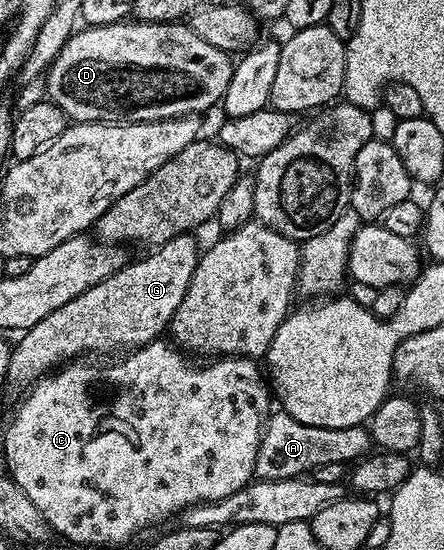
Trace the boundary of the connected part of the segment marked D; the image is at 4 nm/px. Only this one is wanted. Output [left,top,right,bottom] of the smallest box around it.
[44,21,234,123]

